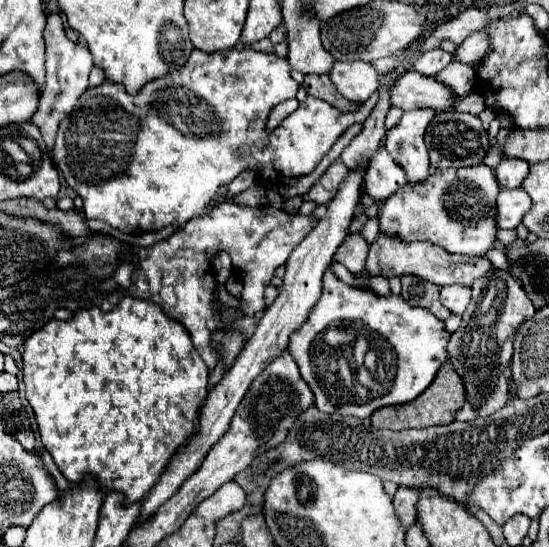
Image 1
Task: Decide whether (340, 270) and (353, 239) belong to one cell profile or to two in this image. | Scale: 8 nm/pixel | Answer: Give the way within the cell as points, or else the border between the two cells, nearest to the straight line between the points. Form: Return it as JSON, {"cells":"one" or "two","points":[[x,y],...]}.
{"cells":"two","points":[[333,261],[338,261],[342,264],[345,264],[346,268],[348,268],[348,270],[357,277],[359,275],[363,275],[363,273],[366,272]]}

